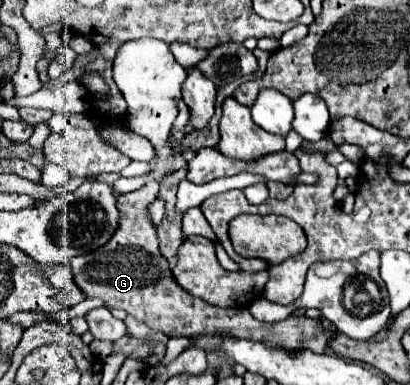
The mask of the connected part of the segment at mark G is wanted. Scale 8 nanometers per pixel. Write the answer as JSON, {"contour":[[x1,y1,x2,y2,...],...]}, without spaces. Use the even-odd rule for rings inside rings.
{"contour":[[150,180,140,190,130,194,118,194,116,206,120,212,118,228,106,246,88,252,86,256,76,256,70,260,70,270,74,280,84,296,96,296,104,302,106,308,134,310,134,318,144,322,148,328,160,330,166,336,194,336,194,334,212,334,212,332,230,332,238,338,262,340,266,344,278,344,286,350,310,348,312,352,322,354,328,340,334,336,332,330,326,330,320,320,308,316,290,314,282,322,260,322,246,308,214,308,196,296,190,296,184,288,178,288,178,282,172,278,168,260,160,252,156,226,148,218,148,206,158,196,158,182]]}

